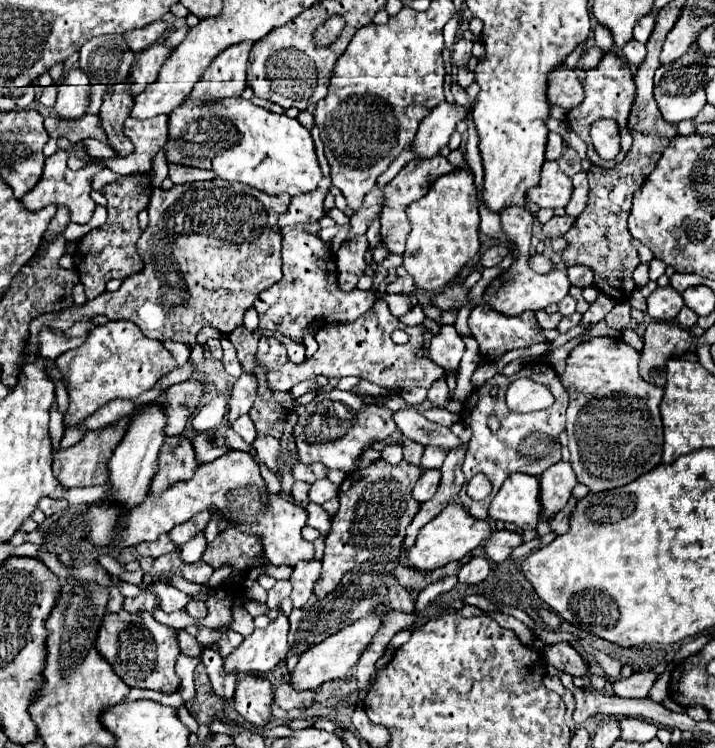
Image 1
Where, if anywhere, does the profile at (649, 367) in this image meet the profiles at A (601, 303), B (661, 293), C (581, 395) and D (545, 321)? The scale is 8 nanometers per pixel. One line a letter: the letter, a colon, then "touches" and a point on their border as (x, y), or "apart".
A: apart
B: touches (664, 320)
C: touches (643, 377)
D: apart

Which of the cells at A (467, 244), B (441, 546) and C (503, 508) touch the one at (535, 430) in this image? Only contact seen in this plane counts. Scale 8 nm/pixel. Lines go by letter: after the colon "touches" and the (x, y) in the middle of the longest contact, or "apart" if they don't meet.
A: apart
B: touches (469, 511)
C: touches (503, 483)

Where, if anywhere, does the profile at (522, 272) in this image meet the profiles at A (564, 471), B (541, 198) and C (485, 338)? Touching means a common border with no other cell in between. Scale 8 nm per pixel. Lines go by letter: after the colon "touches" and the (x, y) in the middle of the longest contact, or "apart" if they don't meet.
A: apart
B: apart
C: touches (506, 314)

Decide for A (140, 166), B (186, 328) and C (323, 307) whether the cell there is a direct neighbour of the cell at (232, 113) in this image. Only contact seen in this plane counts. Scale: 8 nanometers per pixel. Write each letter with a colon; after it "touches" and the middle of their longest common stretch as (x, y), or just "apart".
A: touches (168, 130)
B: touches (254, 188)
C: touches (309, 193)

